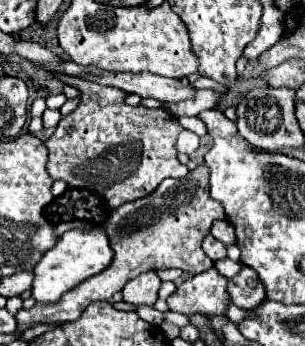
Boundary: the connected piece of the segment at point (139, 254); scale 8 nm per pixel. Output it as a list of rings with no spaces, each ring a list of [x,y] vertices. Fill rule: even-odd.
[[[201,164],[193,172],[189,172],[185,178],[167,178],[163,180],[153,194],[125,202],[123,206],[111,210],[111,216],[105,224],[105,232],[111,244],[111,250],[115,252],[109,268],[105,268],[101,274],[95,274],[93,278],[87,278],[81,282],[81,286],[75,286],[57,302],[57,306],[33,306],[31,310],[19,310],[17,312],[17,324],[19,330],[29,328],[29,322],[35,324],[41,322],[69,322],[77,320],[81,312],[95,300],[111,300],[115,292],[119,292],[127,280],[133,276],[147,272],[147,270],[167,270],[167,268],[181,268],[183,272],[195,276],[213,266],[213,262],[203,254],[201,242],[209,234],[213,220],[223,220],[225,212],[221,210],[221,204],[213,198],[209,198],[209,172]]]

